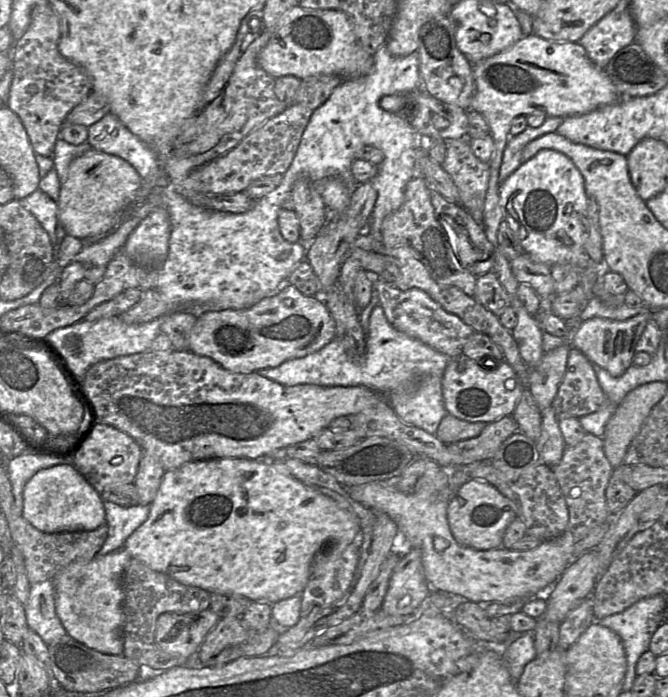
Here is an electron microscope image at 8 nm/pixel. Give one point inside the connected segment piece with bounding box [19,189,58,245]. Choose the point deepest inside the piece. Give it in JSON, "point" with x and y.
{"point":[39,204]}

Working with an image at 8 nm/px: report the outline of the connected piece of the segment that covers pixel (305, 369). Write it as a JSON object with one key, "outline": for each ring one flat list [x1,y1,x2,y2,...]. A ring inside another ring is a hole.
{"outline":[[378,304,369,316,366,349,361,358,353,358,342,342,334,338,314,353,287,360,275,368,261,369,257,373,284,386,367,386,388,396,388,404,403,423,435,435,441,420,447,414,442,379,450,359,420,340,395,329]]}

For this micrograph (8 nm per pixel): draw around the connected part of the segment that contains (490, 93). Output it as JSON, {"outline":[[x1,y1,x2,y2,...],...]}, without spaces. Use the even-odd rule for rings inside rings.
{"outline":[[534,33,523,36,510,48,473,64,475,93,471,109,481,113,491,129,495,148,490,161,490,178,484,208,483,225,486,236,494,246,494,271,502,286,512,298,518,321,512,334,517,342,521,358,531,368,536,366,543,354,541,324,535,316,527,313,517,296,518,280,510,261,498,242,500,224,506,219,500,205,500,168,504,151,510,137,512,121,520,115,544,114,547,117,570,117,581,115,615,103,622,99,606,71,597,67,587,55,580,42,558,42]]}

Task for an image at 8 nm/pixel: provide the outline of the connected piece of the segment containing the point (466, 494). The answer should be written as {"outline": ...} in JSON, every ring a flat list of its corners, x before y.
{"outline":[[479,479,465,482,447,508,447,520,455,540,464,547,482,551,502,547,506,528,516,517,513,503,487,481]]}

